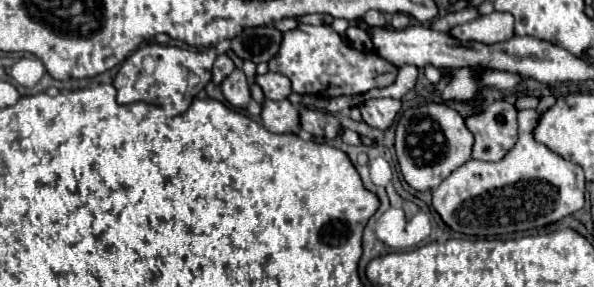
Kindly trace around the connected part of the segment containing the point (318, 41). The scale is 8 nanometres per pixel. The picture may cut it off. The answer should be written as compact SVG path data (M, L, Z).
M300 24L296 30L284 32L284 40L276 58L270 60L270 70L286 74L296 94L322 94L322 96L346 96L360 94L370 88L382 88L394 82L398 68L378 54L364 54L348 46L340 34L330 26Z

